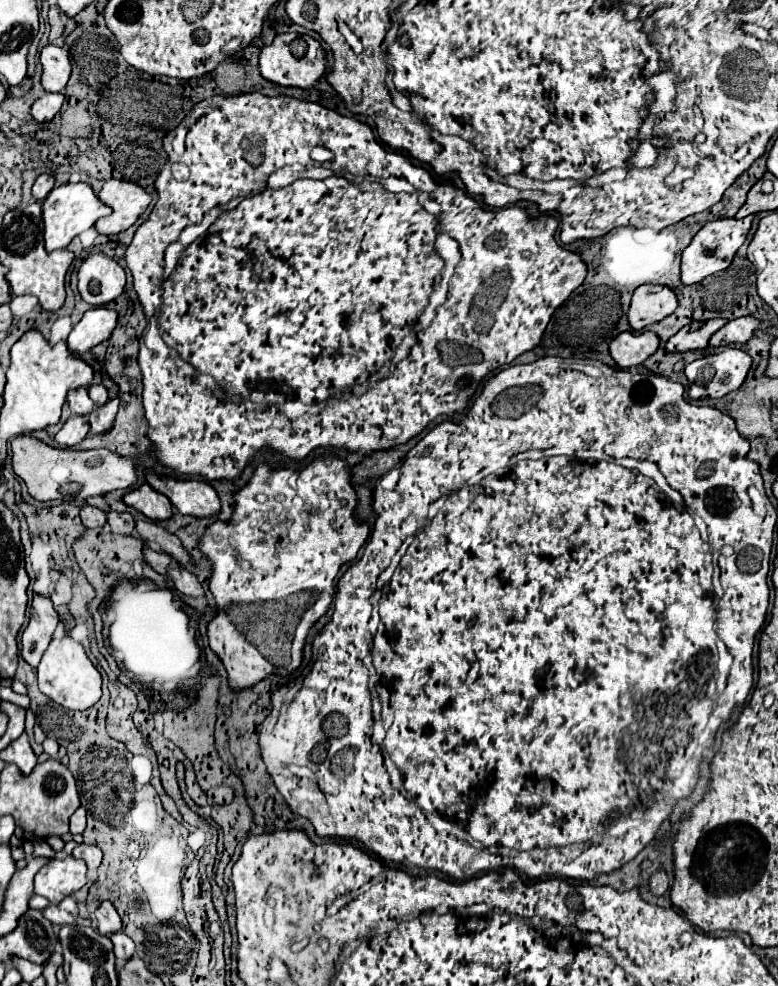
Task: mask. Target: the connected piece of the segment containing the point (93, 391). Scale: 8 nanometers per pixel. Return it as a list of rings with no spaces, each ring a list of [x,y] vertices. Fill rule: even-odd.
[[[90,384],[88,386],[88,396],[94,400],[96,406],[106,404],[106,400],[108,400],[108,392],[106,392],[104,384]]]

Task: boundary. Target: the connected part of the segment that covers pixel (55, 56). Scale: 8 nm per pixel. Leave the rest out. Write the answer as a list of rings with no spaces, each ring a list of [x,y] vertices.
[[[48,44],[40,50],[40,62],[42,62],[42,86],[46,92],[62,92],[68,84],[68,78],[70,78],[70,54],[66,52],[66,48],[62,46],[54,46],[54,44]]]

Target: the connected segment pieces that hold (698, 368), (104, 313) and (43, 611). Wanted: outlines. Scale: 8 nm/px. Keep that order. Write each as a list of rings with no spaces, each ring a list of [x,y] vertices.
[[[736,348],[704,356],[686,366],[688,396],[698,398],[722,398],[732,390],[738,390],[746,380],[752,358]]]
[[[104,306],[88,310],[82,316],[82,320],[72,328],[68,336],[68,348],[76,354],[82,354],[94,348],[96,344],[110,338],[112,330],[116,328],[116,322],[118,322],[116,310],[110,310]]]
[[[34,596],[32,600],[32,614],[26,630],[22,632],[20,642],[20,656],[36,668],[44,648],[50,644],[50,638],[58,626],[58,614],[52,608],[52,600],[44,596]]]

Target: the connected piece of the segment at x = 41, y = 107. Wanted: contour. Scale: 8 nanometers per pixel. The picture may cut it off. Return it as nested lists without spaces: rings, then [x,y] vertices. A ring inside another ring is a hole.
[[[44,94],[32,104],[32,116],[36,122],[52,120],[64,102],[64,94]]]

